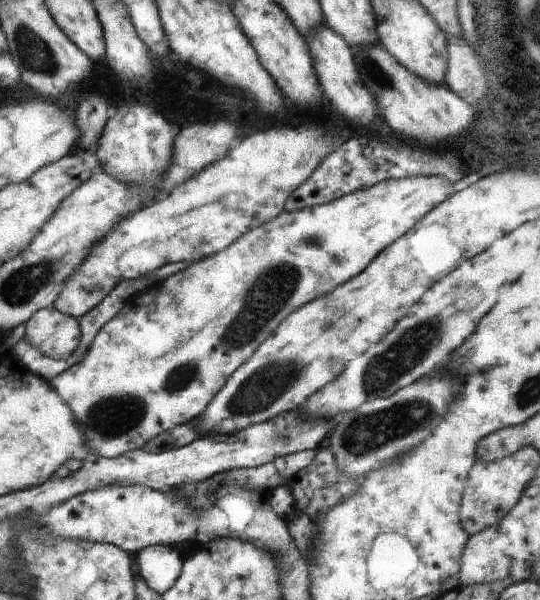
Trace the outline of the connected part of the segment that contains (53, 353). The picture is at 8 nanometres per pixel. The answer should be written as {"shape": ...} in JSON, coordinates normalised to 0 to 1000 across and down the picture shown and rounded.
{"shape":[[[106,512],[85,513],[50,538],[44,562],[72,578],[87,598],[126,600],[152,572],[150,533]]]}

